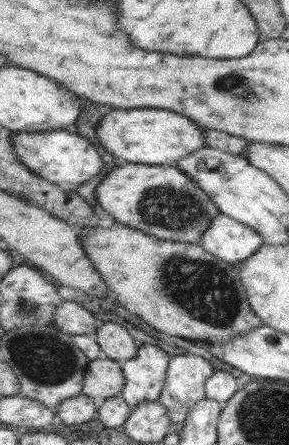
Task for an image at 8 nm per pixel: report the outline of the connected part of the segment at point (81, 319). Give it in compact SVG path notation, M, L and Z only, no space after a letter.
M66 300L55 313L56 326L72 335L95 335L98 325L96 317L80 303Z

